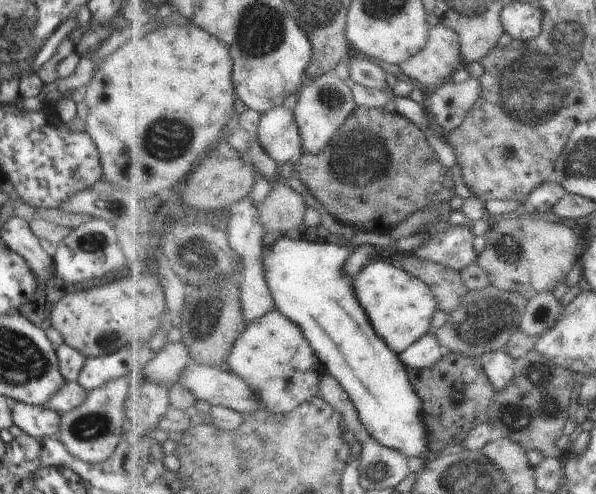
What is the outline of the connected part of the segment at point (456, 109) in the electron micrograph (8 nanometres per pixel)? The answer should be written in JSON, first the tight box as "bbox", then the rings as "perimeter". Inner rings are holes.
{"bbox":[430,77,483,133],"perimeter":[[[472,77],[466,81],[462,81],[461,83],[449,81],[430,97],[430,114],[432,113],[432,116],[434,116],[433,118],[436,120],[435,124],[440,125],[446,133],[458,130],[462,124],[466,122],[466,119],[469,118],[470,111],[473,110],[478,99],[481,98],[482,89],[483,84],[480,78]]]}

